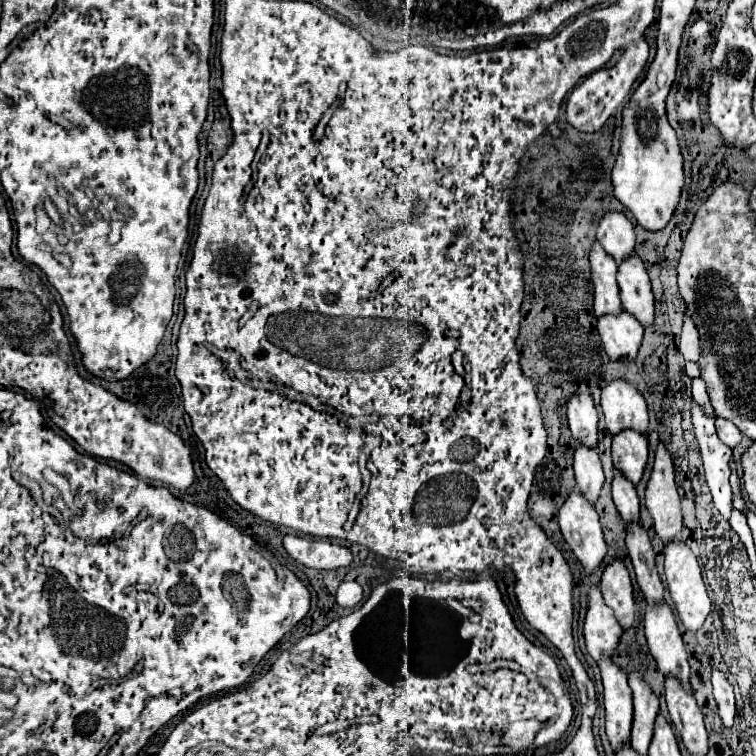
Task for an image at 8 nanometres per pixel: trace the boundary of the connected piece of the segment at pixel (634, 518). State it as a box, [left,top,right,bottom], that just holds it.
[613,471,641,525]

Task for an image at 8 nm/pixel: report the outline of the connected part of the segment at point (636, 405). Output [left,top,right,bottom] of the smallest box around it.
[601,379,649,435]

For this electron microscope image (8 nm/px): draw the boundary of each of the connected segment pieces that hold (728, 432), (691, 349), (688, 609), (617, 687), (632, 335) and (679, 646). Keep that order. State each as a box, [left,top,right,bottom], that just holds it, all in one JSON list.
[[715,417,743,447],[679,315,699,361],[665,541,711,633],[599,659,633,751],[597,313,645,361],[643,605,693,693]]

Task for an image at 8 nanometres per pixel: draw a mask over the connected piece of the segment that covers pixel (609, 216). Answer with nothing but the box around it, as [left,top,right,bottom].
[597,213,635,263]

